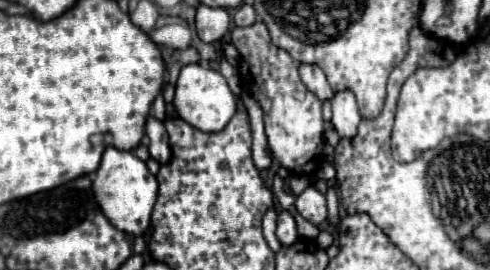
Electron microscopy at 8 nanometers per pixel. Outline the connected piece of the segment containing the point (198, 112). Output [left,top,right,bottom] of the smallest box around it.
[174,65,236,133]

